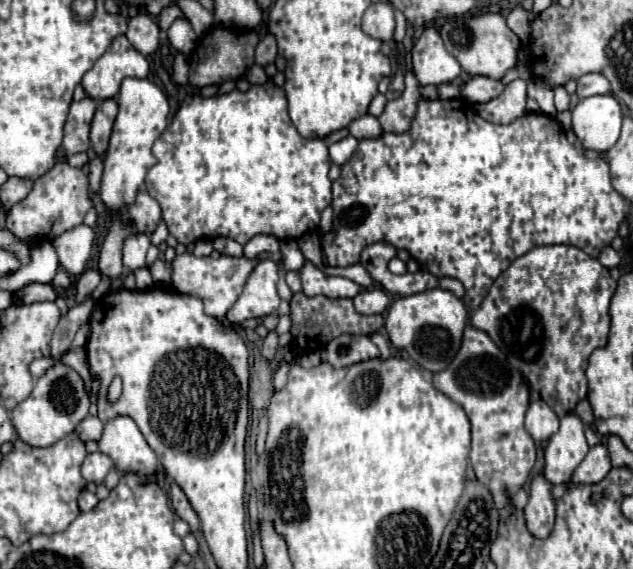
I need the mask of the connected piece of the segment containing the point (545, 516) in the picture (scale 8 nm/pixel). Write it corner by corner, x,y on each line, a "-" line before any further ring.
536,475
530,483
530,499
524,507
526,525
536,537
548,537
554,527
554,497
552,483
544,479
544,475

